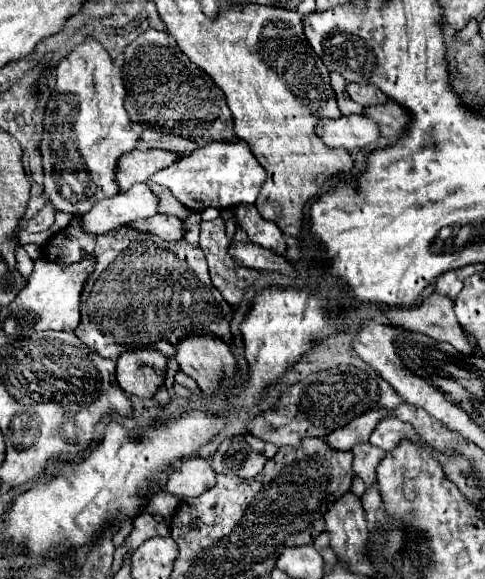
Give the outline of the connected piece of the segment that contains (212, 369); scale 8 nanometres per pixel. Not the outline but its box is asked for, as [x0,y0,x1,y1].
[175,334,235,394]

